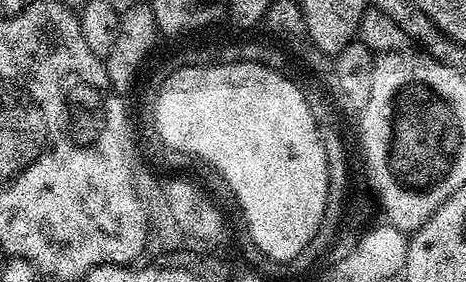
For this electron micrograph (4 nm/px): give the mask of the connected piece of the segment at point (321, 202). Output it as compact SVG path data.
M207 64L203 67L181 68L173 72L170 77L155 92L154 135L163 139L170 151L184 156L196 156L208 164L207 168L216 172L228 186L230 195L239 203L243 211L243 220L247 223L246 234L249 240L260 249L270 261L286 262L297 257L305 246L317 234L323 224L323 215L327 205L327 191L329 190L329 174L327 173L327 159L323 149L321 128L318 128L317 118L311 113L308 97L303 97L303 92L282 72L274 72L265 66L255 64Z

